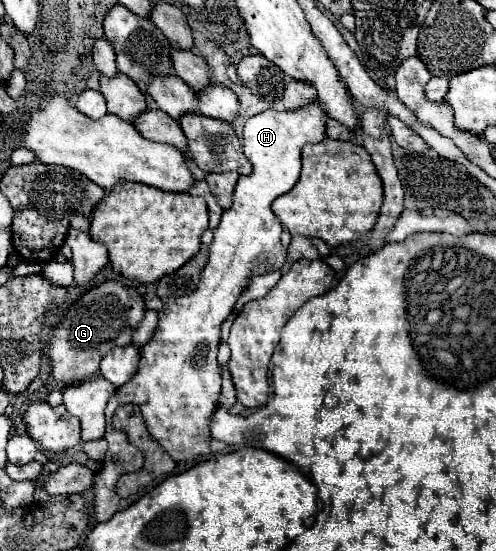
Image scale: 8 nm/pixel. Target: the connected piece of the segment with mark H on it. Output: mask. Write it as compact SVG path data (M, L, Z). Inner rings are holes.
M312 103L298 111L262 111L254 117L250 117L244 125L244 155L252 163L252 175L240 177L232 195L232 207L222 213L220 225L214 229L214 241L208 247L208 263L204 265L200 273L200 283L196 291L184 297L168 297L164 299L166 307L158 309L158 327L154 331L154 337L140 349L140 365L136 375L118 387L114 397L106 405L106 433L104 439L108 441L108 451L104 455L102 469L94 477L94 517L98 521L108 521L120 505L120 497L116 495L116 483L122 473L138 471L144 465L144 453L136 449L136 445L126 443L126 433L116 431L112 427L112 413L116 405L134 403L140 407L144 425L152 439L160 443L162 449L174 459L174 461L186 461L196 455L208 455L210 453L210 419L212 413L218 407L220 397L220 365L216 361L218 343L220 343L220 325L224 319L232 313L234 303L238 301L240 293L246 289L252 275L264 275L270 271L278 271L282 263L286 261L286 249L280 243L282 225L278 217L272 213L270 205L276 197L288 193L300 175L300 151L306 143L320 143L326 139L326 115L320 109L318 103Z

